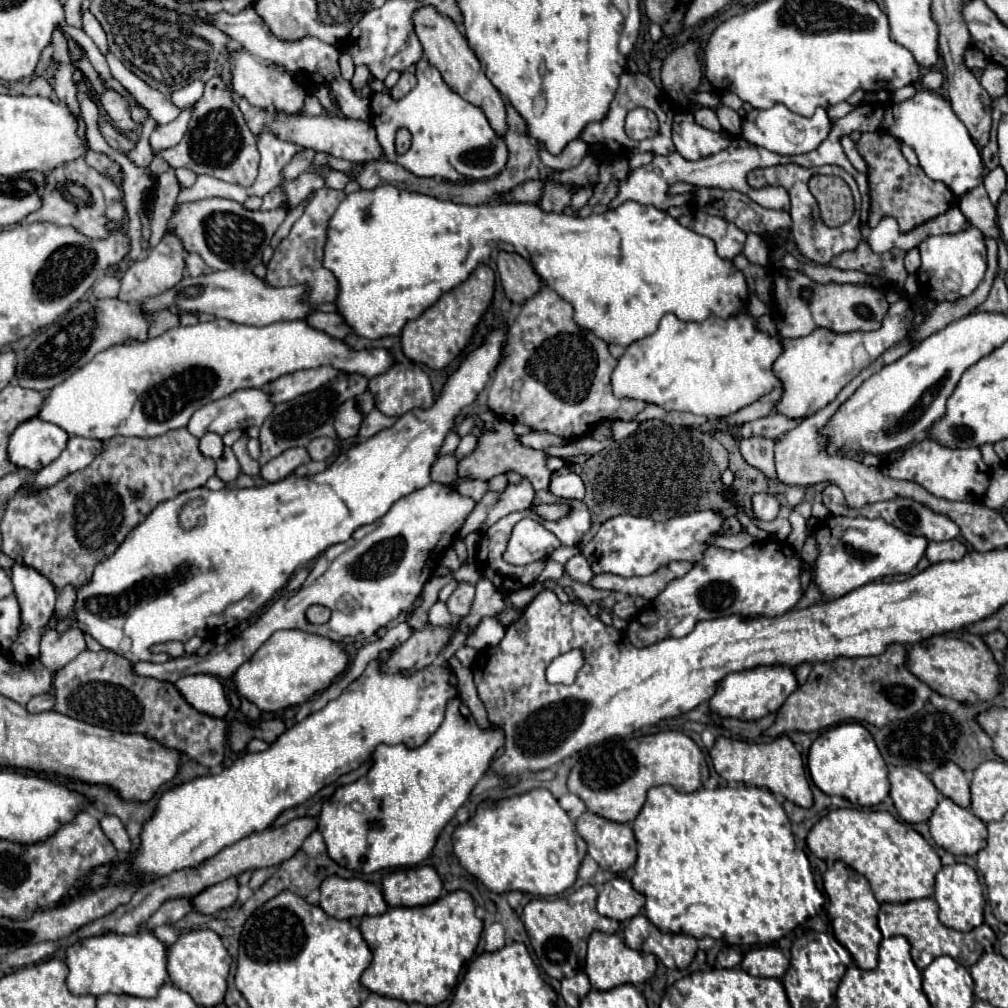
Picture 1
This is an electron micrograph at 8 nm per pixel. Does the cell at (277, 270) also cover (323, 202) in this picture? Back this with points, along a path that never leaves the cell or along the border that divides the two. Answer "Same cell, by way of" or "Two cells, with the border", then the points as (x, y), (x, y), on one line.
Same cell, by way of (304, 240), (314, 233), (321, 216)

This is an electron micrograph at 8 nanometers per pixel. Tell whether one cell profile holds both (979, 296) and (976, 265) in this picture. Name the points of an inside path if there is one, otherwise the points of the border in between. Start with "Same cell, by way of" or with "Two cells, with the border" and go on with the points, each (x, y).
Two cells, with the border (936, 303), (969, 297), (979, 287), (988, 266), (986, 238)

